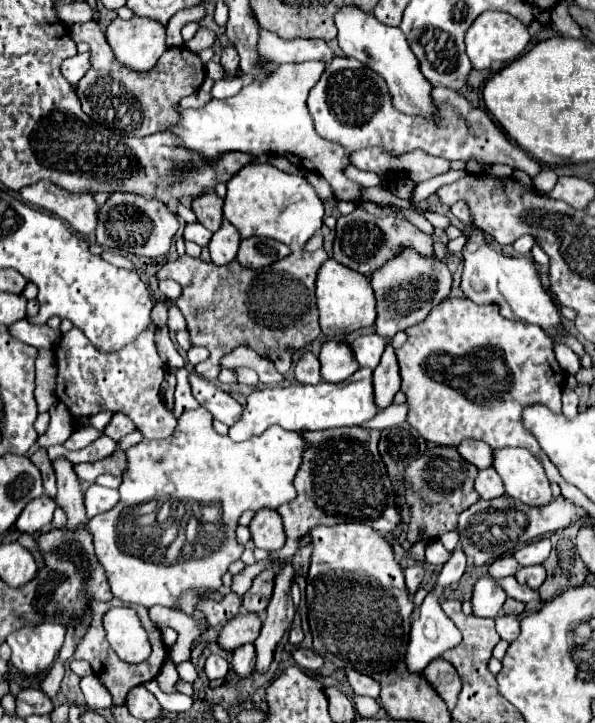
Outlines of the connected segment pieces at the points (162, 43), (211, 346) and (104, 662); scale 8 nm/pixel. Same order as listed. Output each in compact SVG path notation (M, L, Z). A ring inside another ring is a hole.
M116 18L106 28L106 38L116 58L140 72L150 70L166 52L166 26L152 18Z
M322 248L316 252L294 250L284 260L260 270L242 268L236 260L228 266L214 266L188 254L166 262L156 276L172 278L182 286L182 294L174 300L174 306L178 306L186 318L192 346L204 346L210 352L210 358L198 364L196 372L206 380L216 380L220 358L232 348L246 344L272 360L278 372L286 374L292 364L288 346L300 350L320 334L314 282L326 258L328 254Z
M88 598L88 608L90 608L90 612L92 612L92 622L90 622L90 626L88 626L88 632L84 634L84 638L82 638L80 644L76 646L74 658L76 658L76 660L86 660L86 662L92 666L94 676L96 676L96 678L106 686L106 690L112 694L112 702L114 702L116 706L122 706L122 704L124 704L124 698L126 698L126 694L128 694L130 688L140 686L140 684L144 684L144 682L156 678L156 674L160 672L160 668L162 668L162 664L164 664L166 656L168 656L168 648L166 648L166 644L162 642L160 628L150 620L148 608L136 606L134 610L138 612L138 616L140 616L140 620L142 620L142 626L144 626L146 632L148 632L148 638L150 638L150 644L152 644L152 654L150 654L150 658L144 660L142 664L128 664L128 662L120 660L118 654L110 648L110 644L108 644L108 640L106 640L106 636L104 636L104 628L102 628L102 616L104 616L104 612L108 612L108 610L114 608L114 606L126 606L126 604L120 602L120 600L98 602L98 600L94 600L94 598Z

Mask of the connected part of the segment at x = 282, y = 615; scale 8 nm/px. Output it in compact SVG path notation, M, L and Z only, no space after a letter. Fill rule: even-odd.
M286 562L276 572L274 594L268 602L268 608L264 610L264 622L262 622L260 636L254 642L256 654L258 654L258 662L256 662L258 672L266 672L270 668L276 644L282 640L284 632L290 628L290 624L294 620L296 608L294 608L292 596L290 596L292 582L294 582L294 568L290 562Z

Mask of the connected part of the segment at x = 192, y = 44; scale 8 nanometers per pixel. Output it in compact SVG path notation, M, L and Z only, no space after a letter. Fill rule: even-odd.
M200 28L200 32L198 32L190 42L186 42L186 48L192 50L194 54L200 54L202 50L210 48L210 46L214 44L214 40L216 40L216 34L214 34L212 30L208 30L208 28Z

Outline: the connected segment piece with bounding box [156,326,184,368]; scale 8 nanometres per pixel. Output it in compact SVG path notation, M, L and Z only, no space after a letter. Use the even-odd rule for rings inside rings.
M156 328L156 346L158 346L158 354L164 360L166 366L176 366L182 368L184 366L184 358L178 354L174 342L168 336L168 328Z

